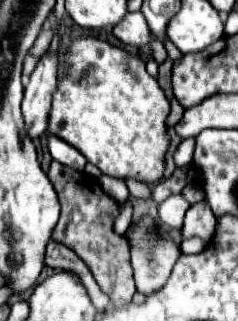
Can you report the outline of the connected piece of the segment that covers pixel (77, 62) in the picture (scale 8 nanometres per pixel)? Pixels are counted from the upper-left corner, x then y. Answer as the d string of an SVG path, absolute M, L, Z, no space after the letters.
M75 38L71 40L63 72L53 92L53 106L49 112L49 134L59 136L67 144L73 144L91 164L103 174L113 178L137 178L145 184L157 182L165 170L165 152L169 148L169 136L165 118L169 114L169 102L159 88L157 80L145 70L145 62L129 52L111 46L99 38Z

